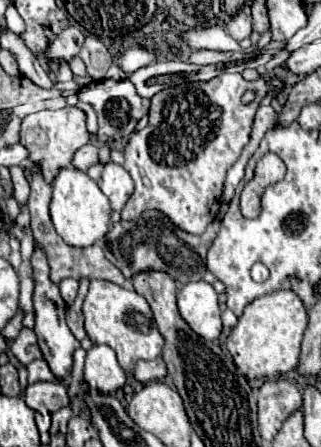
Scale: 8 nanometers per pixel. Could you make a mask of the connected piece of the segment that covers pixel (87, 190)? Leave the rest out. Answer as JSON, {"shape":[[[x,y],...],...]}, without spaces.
{"shape":[[[74,166],[62,168],[58,172],[52,188],[54,188],[52,202],[50,202],[52,224],[68,246],[86,248],[106,236],[106,232],[110,230],[112,208],[110,208],[110,202],[106,200],[106,196],[102,194],[102,190],[98,188],[98,184],[86,172],[80,172]]]}

